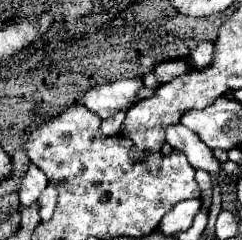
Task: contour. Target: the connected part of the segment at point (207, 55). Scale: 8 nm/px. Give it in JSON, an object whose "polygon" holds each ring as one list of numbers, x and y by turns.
{"polygon":[[204,41,200,43,192,53,190,53,190,61,192,65,196,65,196,69,206,69,212,65,214,61,214,43]]}

